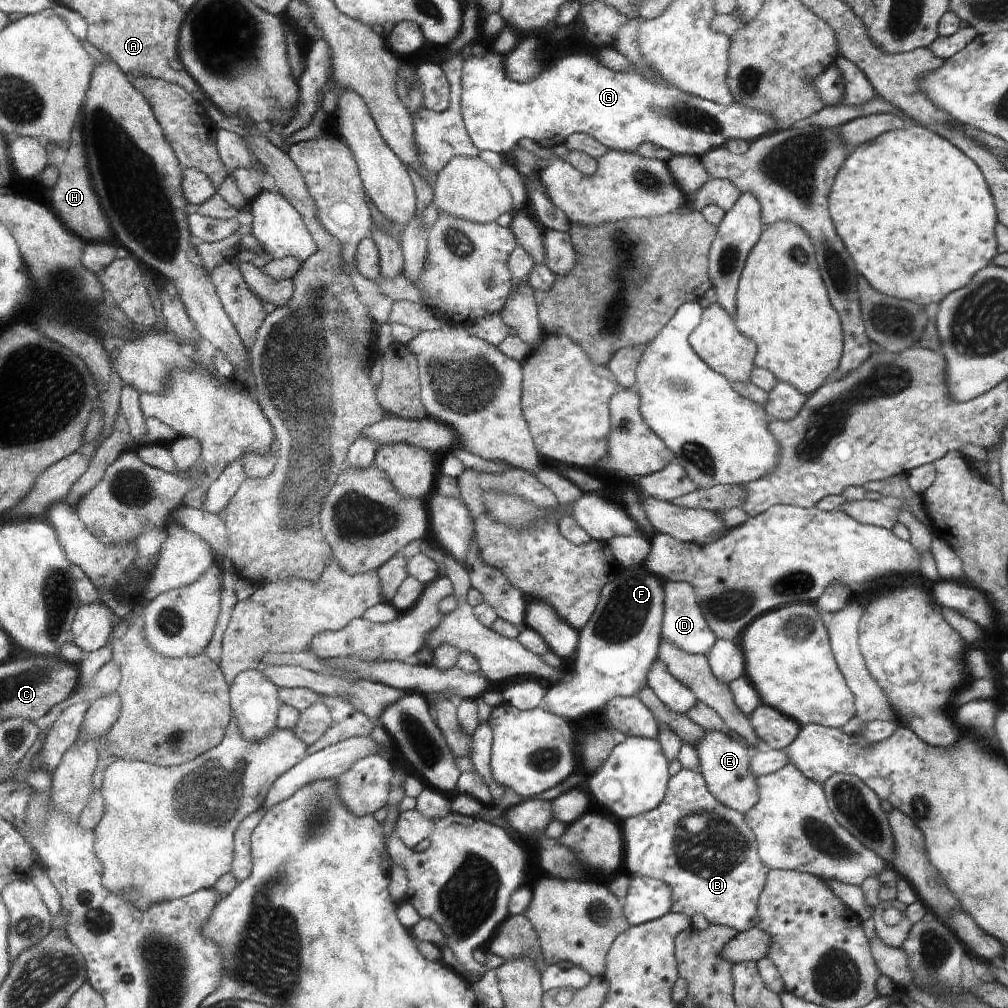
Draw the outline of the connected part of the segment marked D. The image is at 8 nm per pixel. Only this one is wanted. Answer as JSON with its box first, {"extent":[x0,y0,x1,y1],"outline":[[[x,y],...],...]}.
{"extent":[661,581,717,655],"outline":[[[664,581],[665,589],[665,614],[664,627],[661,632],[662,640],[669,641],[680,650],[693,655],[706,655],[708,651],[716,646],[717,633],[709,627],[701,611],[700,603],[697,600],[696,589],[686,581],[674,582]]]}

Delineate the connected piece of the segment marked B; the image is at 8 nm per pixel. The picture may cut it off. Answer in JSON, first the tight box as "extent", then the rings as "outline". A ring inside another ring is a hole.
{"extent":[620,767,769,931],"outline":[[[684,767],[674,776],[670,777],[669,791],[666,792],[665,798],[662,799],[660,806],[653,808],[644,815],[638,815],[621,822],[620,828],[623,835],[623,862],[630,876],[641,876],[663,880],[668,884],[669,889],[673,892],[672,912],[682,913],[692,917],[694,914],[704,914],[710,923],[733,928],[734,930],[745,931],[754,926],[757,914],[757,902],[761,896],[761,892],[768,882],[769,868],[760,857],[760,849],[758,848],[757,837],[750,830],[749,823],[745,816],[722,804],[712,793],[705,781],[705,777],[701,772],[685,769]]]}

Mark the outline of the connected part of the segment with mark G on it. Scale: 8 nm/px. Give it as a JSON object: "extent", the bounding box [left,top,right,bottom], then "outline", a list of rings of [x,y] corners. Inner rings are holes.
{"extent":[461,3,778,157],"outline":[[[600,3],[591,4],[589,7],[582,7],[579,12],[583,18],[584,24],[586,24],[586,40],[588,40],[590,48],[576,48],[576,54],[573,55],[562,55],[553,54],[554,58],[548,59],[543,63],[539,64],[539,70],[532,76],[532,78],[528,80],[524,80],[524,82],[512,82],[512,80],[508,80],[506,76],[504,76],[504,70],[502,70],[503,66],[503,56],[498,56],[498,54],[494,54],[494,56],[490,56],[490,58],[486,58],[486,56],[482,57],[482,60],[478,60],[478,58],[468,58],[466,60],[464,66],[464,70],[462,71],[461,76],[461,115],[463,116],[463,120],[465,121],[465,128],[468,130],[469,136],[472,138],[472,141],[479,149],[492,150],[492,152],[498,152],[498,154],[504,154],[504,152],[508,152],[509,150],[513,150],[517,146],[518,140],[522,137],[530,138],[530,140],[534,140],[540,148],[552,149],[554,147],[560,147],[564,145],[570,134],[574,133],[586,133],[591,137],[594,137],[600,144],[603,144],[608,150],[614,149],[624,152],[636,153],[637,148],[641,146],[641,144],[648,143],[653,144],[668,150],[671,150],[674,155],[694,155],[695,157],[701,157],[706,154],[708,151],[713,151],[718,147],[724,146],[724,144],[729,141],[741,140],[746,142],[752,142],[758,138],[761,138],[762,135],[770,134],[774,130],[778,130],[776,118],[774,118],[772,113],[762,112],[761,110],[751,109],[749,106],[739,105],[734,102],[730,104],[730,106],[721,105],[718,103],[713,103],[703,98],[698,98],[695,96],[691,96],[690,93],[686,94],[682,92],[681,89],[676,88],[674,85],[671,85],[669,82],[666,82],[662,75],[654,68],[649,66],[649,61],[646,60],[645,57],[642,56],[642,53],[639,49],[639,28],[640,25],[646,20],[644,17],[640,15],[632,17],[631,19],[622,15],[619,15],[615,9],[608,8]],[[605,46],[614,47],[626,60],[630,60],[632,62],[632,66],[634,66],[635,70],[630,70],[626,72],[616,72],[603,66],[596,60],[594,56],[596,53],[600,51],[601,48]],[[644,65],[647,67],[647,71],[640,73],[636,69],[640,69]]]}

